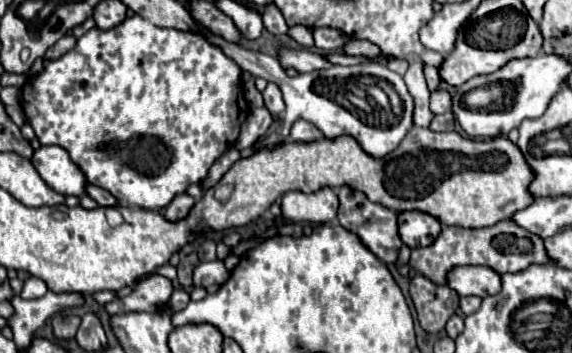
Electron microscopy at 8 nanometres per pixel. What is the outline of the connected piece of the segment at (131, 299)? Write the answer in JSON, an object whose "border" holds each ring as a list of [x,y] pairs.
{"border":[[[151,274],[135,286],[135,290],[123,300],[115,300],[105,304],[109,314],[125,314],[125,312],[159,312],[171,300],[173,284],[169,278]]]}

